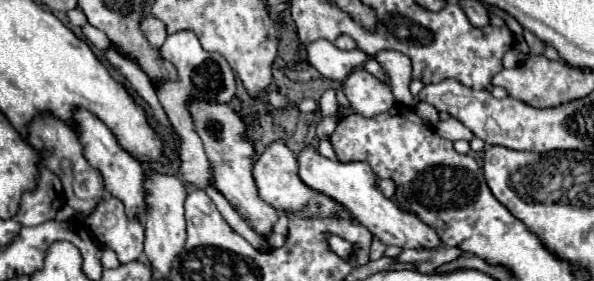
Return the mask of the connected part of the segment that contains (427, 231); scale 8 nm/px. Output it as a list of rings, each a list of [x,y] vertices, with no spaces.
[[[306,146],[298,156],[298,166],[300,166],[300,178],[306,186],[338,202],[344,210],[352,214],[354,220],[358,220],[358,224],[366,226],[372,232],[372,236],[378,238],[382,244],[398,248],[418,248],[418,250],[442,246],[440,236],[430,226],[420,222],[414,214],[400,210],[392,200],[384,198],[384,194],[378,190],[376,176],[366,162],[342,164],[336,160],[328,160],[320,156],[314,148]]]

